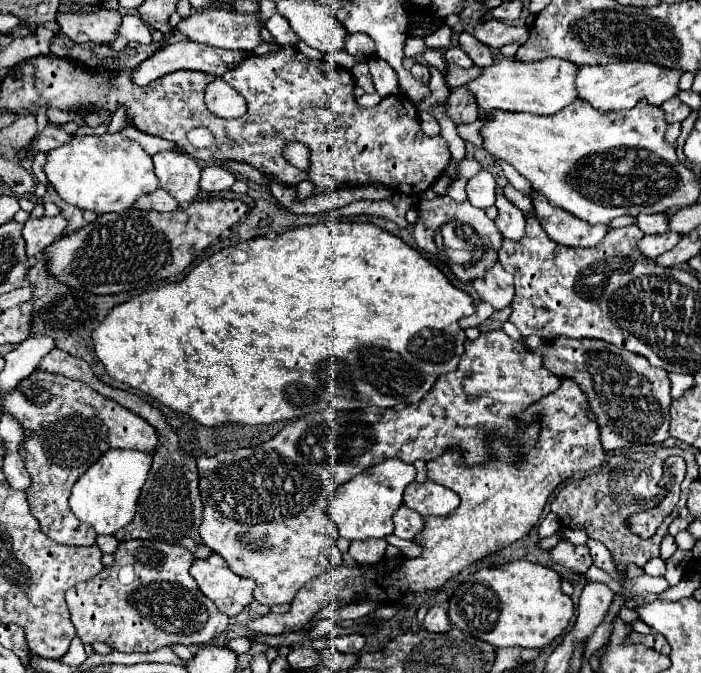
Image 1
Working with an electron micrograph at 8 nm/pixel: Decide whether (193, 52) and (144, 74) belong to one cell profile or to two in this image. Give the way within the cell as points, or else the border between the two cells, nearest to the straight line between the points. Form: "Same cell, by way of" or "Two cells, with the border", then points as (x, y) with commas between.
Same cell, by way of (170, 65)

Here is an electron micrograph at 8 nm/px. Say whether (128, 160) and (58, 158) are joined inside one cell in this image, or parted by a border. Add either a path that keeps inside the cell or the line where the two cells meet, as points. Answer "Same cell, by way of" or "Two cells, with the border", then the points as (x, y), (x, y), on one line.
Same cell, by way of (101, 170)

